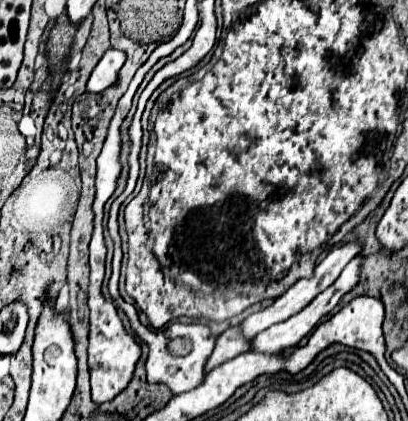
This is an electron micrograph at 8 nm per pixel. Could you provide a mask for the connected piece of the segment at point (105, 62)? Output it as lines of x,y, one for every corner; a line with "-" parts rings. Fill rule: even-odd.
106,50
106,54
100,58
100,62
96,64
96,68
92,70
90,74
90,80
88,80
88,90
90,92
102,92
106,90
110,84
116,82
118,78
118,70
122,68
122,64
126,62
124,60
124,52
122,50

